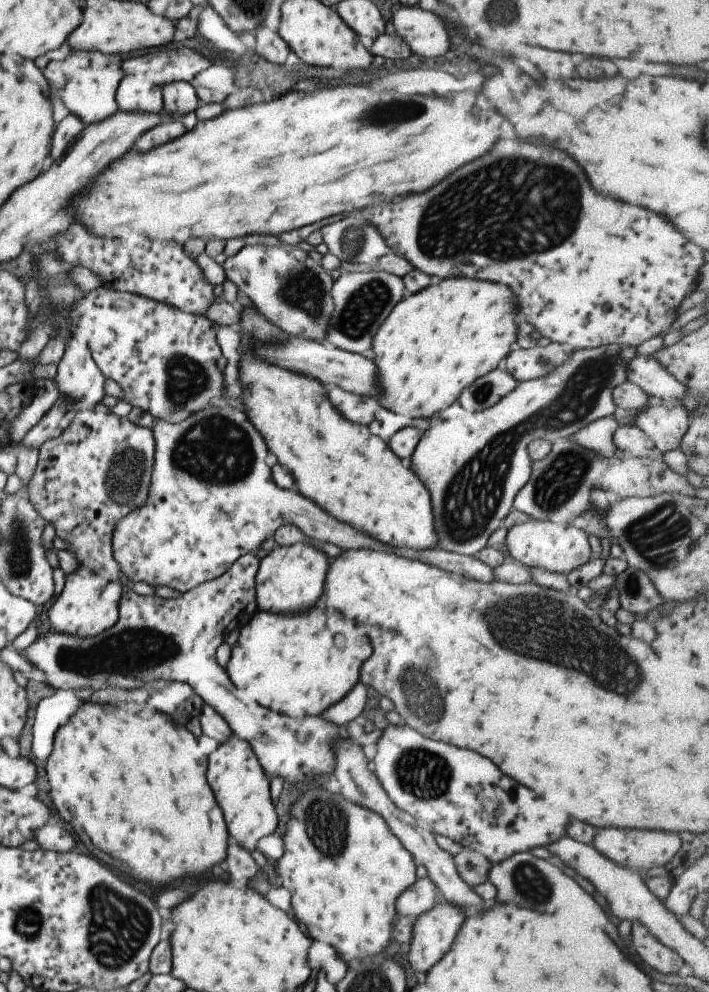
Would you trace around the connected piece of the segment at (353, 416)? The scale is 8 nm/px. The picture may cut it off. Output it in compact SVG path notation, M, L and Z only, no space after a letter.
M328 388L328 398L332 402L332 406L336 406L336 410L340 414L344 414L344 418L348 418L350 422L356 424L370 424L374 420L372 408L364 402L364 397L344 391L342 388Z

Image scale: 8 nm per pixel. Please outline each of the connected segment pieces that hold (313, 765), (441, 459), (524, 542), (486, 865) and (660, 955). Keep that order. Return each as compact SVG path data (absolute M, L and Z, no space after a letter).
M245 553L219 578L200 584L183 593L176 600L160 598L156 595L139 596L130 590L118 602L118 621L103 634L95 638L80 639L66 634L55 634L49 630L46 636L36 639L21 654L40 669L48 679L47 683L57 690L78 691L91 688L96 691L111 687L119 690L134 690L156 680L184 683L202 698L204 704L214 708L224 718L235 736L251 744L252 751L255 752L270 780L278 777L282 778L286 784L294 785L314 782L318 776L324 776L324 774L332 775L336 770L334 744L337 744L343 736L348 738L345 726L340 727L323 717L288 720L288 716L278 716L268 708L258 706L253 699L248 699L236 689L227 678L224 668L218 663L217 649L225 642L227 635L243 625L248 625L258 613L255 579L261 560L256 553Z
M603 345L594 347L592 349L574 349L569 358L552 373L540 379L533 379L528 381L520 381L516 389L513 389L507 396L504 396L495 406L489 407L484 411L465 412L463 415L458 416L452 420L442 420L438 415L432 418L431 426L424 432L421 437L417 448L408 462L408 468L420 478L420 482L426 484L426 488L430 490L432 496L432 506L434 506L434 514L436 514L436 532L438 532L438 541L440 548L452 553L460 555L473 556L476 552L482 551L487 546L487 542L496 530L501 528L503 521L508 514L513 510L513 503L516 494L526 485L526 482L531 478L531 462L529 453L527 452L528 446L535 439L545 439L548 443L552 444L564 438L570 438L577 434L581 429L587 425L593 424L596 420L602 419L612 415L617 406L613 400L613 391L620 384L628 381L627 369L630 362L636 357L634 350L628 346L620 345Z
M530 519L526 524L511 527L506 536L508 554L515 563L531 569L568 575L573 568L587 564L594 556L587 533L576 526Z
M464 849L453 858L457 872L472 889L489 880L491 863L482 854Z
M632 921L632 923L632 944L644 963L664 975L684 972L684 963L675 951L663 946L658 939L654 939L651 932L640 922Z

